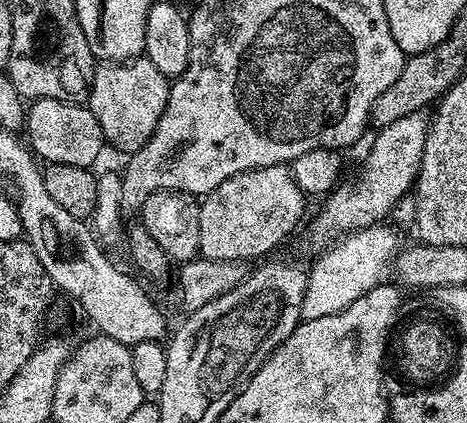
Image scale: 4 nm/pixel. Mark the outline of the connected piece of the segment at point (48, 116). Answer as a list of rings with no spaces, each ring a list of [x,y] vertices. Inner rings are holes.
[[[36,98],[28,106],[24,132],[29,132],[27,144],[42,162],[50,165],[70,165],[84,169],[96,166],[97,156],[107,142],[99,127],[99,119],[81,103],[59,99]]]

